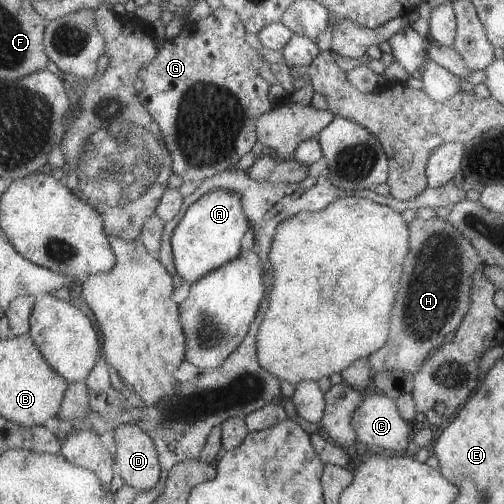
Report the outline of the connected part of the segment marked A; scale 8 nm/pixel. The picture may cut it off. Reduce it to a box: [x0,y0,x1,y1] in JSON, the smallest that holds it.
[172,188,252,284]

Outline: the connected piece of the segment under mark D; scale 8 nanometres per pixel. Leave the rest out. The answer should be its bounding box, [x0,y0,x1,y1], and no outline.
[113,423,162,491]

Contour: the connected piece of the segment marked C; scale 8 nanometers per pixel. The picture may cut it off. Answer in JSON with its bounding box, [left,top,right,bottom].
[352,394,414,452]

